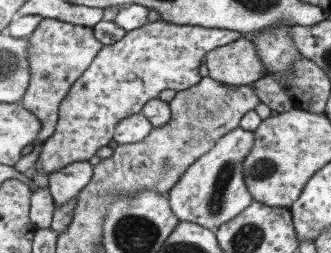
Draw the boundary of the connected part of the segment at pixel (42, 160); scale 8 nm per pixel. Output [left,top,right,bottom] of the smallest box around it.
[25,21,258,178]

